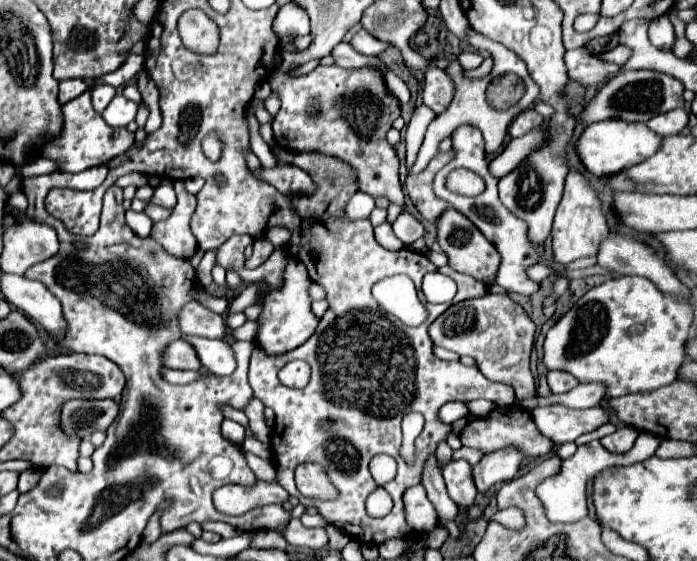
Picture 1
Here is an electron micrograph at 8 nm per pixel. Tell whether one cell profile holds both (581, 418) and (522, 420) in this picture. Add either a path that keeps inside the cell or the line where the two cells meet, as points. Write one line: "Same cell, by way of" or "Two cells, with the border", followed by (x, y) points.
Two cells, with the border (530, 411), (534, 423), (538, 426), (541, 434), (545, 435), (545, 438), (551, 439), (551, 442), (554, 442), (555, 445)

